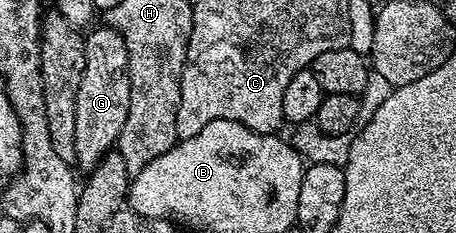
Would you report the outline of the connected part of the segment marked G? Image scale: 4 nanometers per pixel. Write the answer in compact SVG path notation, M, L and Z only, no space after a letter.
M91 28L85 34L84 79L80 79L80 92L76 95L76 159L73 164L83 171L94 169L96 163L100 163L100 159L104 159L104 155L117 146L118 136L120 131L124 131L124 119L128 119L130 106L130 72L126 69L128 47L124 47L124 39L115 29L101 28Z

